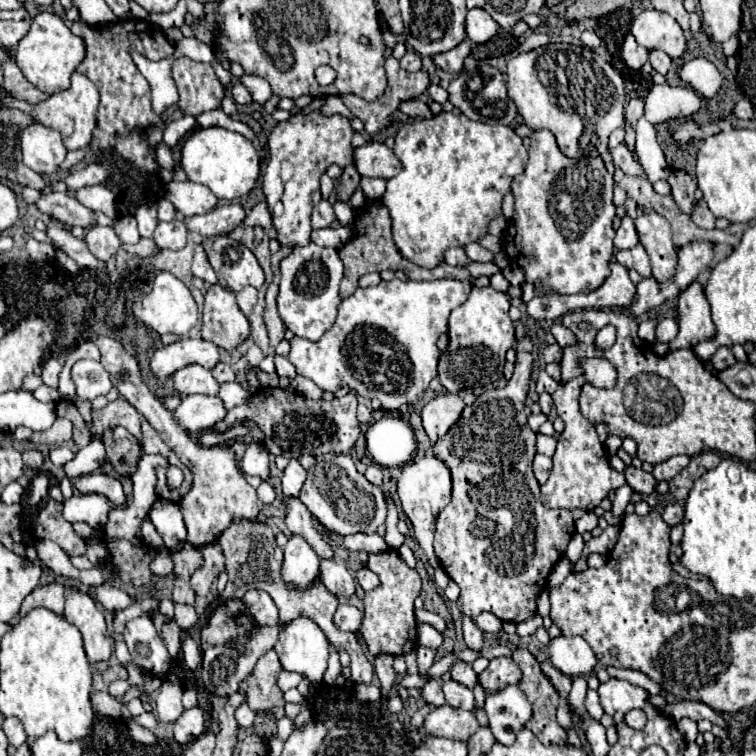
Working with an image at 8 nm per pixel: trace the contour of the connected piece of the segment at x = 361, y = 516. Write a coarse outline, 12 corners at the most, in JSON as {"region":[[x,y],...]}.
{"region":[[348,454],[308,468],[300,502],[340,536],[374,534],[382,488]]}

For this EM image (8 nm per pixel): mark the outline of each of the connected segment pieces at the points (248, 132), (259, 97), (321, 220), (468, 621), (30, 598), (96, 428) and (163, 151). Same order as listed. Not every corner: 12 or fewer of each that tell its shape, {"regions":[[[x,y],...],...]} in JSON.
{"regions":[[[222,110],[196,116],[202,128],[222,126],[240,132],[248,140],[256,138],[248,124],[226,116]],[[244,74],[240,82],[260,106],[272,96],[272,88],[260,76]],[[322,200],[312,212],[312,228],[328,228],[336,220],[332,204]],[[462,616],[464,642],[470,650],[480,652],[484,644],[482,630],[472,618]],[[64,584],[34,588],[20,606],[20,616],[36,606],[64,612]],[[124,398],[94,410],[92,438],[124,426],[142,436],[140,414]],[[164,142],[156,146],[160,168],[174,170],[172,152]]]}

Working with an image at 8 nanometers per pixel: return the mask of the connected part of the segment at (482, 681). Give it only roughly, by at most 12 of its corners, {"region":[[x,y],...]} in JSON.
{"region":[[502,656],[478,674],[486,694],[518,684],[522,672]]}

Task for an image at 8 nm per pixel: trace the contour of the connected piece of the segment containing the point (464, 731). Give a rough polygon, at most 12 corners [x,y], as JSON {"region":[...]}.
{"region":[[444,704],[424,718],[432,736],[466,742],[478,730],[474,712]]}

